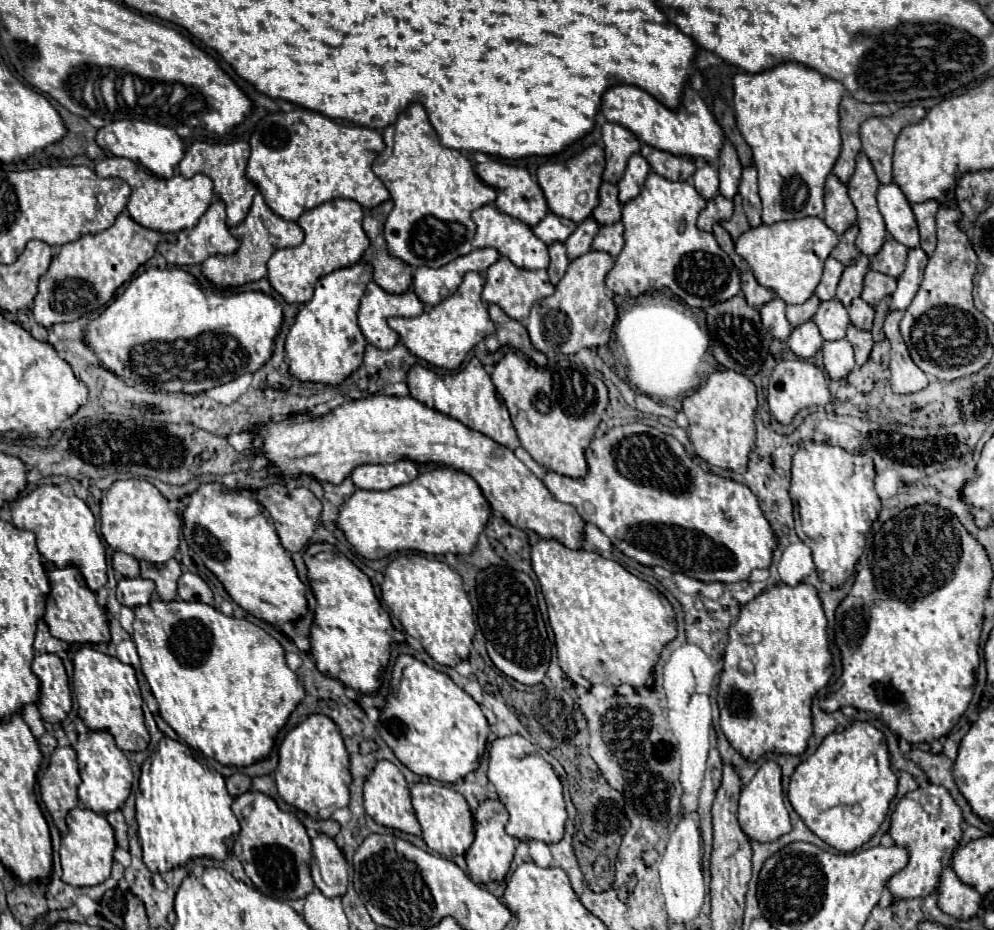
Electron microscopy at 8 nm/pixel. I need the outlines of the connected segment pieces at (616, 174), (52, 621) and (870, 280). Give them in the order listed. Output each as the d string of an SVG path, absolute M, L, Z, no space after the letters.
M611 122L603 124L601 134L603 134L603 150L607 158L603 180L617 184L625 172L627 160L639 152L641 144L635 138L635 134L631 134L627 128Z
M75 566L51 570L49 584L51 584L51 592L47 598L45 622L55 638L65 640L69 644L101 644L101 642L107 644L111 642L105 612L99 608L95 594L87 588L81 572Z
M869 270L865 274L865 288L863 288L861 300L867 302L869 306L875 306L885 296L891 296L895 292L895 288L897 288L895 278L887 276L887 274L881 274L881 272L875 272L875 270Z

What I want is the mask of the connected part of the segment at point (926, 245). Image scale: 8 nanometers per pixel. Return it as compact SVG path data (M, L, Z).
M927 200L921 204L913 204L913 214L919 226L919 234L921 234L921 248L927 256L933 254L935 250L935 216L937 216L937 202L935 200Z

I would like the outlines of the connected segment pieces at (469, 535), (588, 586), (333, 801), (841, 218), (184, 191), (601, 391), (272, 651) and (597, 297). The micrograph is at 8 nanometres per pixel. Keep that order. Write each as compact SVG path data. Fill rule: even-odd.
M435 468L419 474L411 484L401 484L385 492L355 490L341 504L335 526L363 558L379 560L403 550L423 554L471 554L487 518L489 502L469 474Z
M539 540L531 550L531 566L539 578L549 622L555 632L555 646L561 670L569 676L573 684L589 682L593 684L631 684L633 688L645 686L653 674L661 650L677 636L675 610L667 598L649 582L629 574L623 566L607 560L591 550L571 550L557 540Z
M311 714L285 736L279 748L275 782L281 800L305 812L313 820L327 820L335 808L349 804L349 752L343 744L337 724L331 718L323 714Z
M829 174L825 182L825 216L823 222L837 234L843 234L855 224L855 206L847 194L847 186L837 176Z
M109 156L97 162L95 172L99 178L125 180L131 188L131 198L127 204L129 216L143 228L157 230L157 232L181 232L185 228L193 228L213 200L213 182L203 174L195 174L193 178L183 178L181 174L177 174L165 180L165 178L157 178L155 174L143 170L131 160L117 158L117 156Z
M509 352L501 358L491 374L491 380L507 404L511 422L517 430L521 446L547 472L557 472L569 478L587 474L585 450L595 436L595 428L609 404L607 386L583 366L563 360L555 368L535 368L527 358Z
M151 600L147 606L137 606L135 610L135 632L133 632L133 642L137 646L139 658L141 658L141 672L159 704L159 712L161 718L177 732L177 736L193 750L203 752L207 758L217 760L223 766L237 766L237 768L245 768L251 766L259 760L269 758L273 746L275 746L275 738L279 734L279 730L285 726L287 718L291 716L291 712L297 708L297 704L303 700L305 690L301 686L301 682L297 680L297 674L287 666L285 662L285 652L281 648L281 644L267 634L265 630L257 628L253 622L249 620L237 620L233 616L225 616L219 610L215 610L213 606L207 606L203 602L183 602L183 600L173 600L173 602L163 602L163 600Z
M551 244L549 256L551 256L551 264L547 272L551 284L555 286L555 294L537 302L531 308L529 318L525 320L525 328L529 332L531 344L535 346L535 350L543 354L547 352L577 354L581 348L607 346L611 338L613 322L617 318L617 308L613 300L607 300L607 288L605 288L605 276L613 268L613 258L605 252L591 250L569 264L563 244Z

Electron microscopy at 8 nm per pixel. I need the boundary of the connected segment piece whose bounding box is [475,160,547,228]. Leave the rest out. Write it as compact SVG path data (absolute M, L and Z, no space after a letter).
M487 160L487 162L483 162L483 164L477 164L477 166L475 166L475 172L477 172L477 176L479 176L485 184L497 188L499 194L497 194L497 200L495 200L495 208L501 210L503 214L509 214L509 216L517 218L517 220L525 222L525 224L531 226L531 228L533 228L535 224L539 224L539 220L543 220L543 216L547 214L545 196L543 196L539 184L529 176L527 170L515 168L515 166L507 166L507 164L497 162L497 160Z

